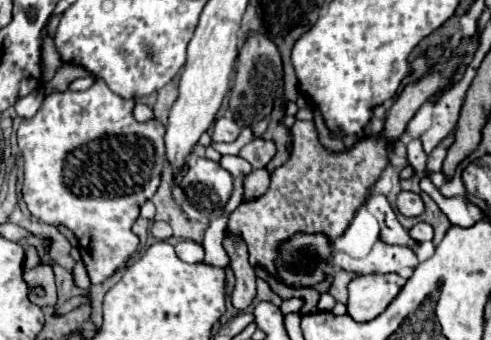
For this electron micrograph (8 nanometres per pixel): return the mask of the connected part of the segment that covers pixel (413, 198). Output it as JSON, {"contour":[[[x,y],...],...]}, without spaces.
{"contour":[[[400,192],[396,206],[398,206],[400,214],[404,214],[404,216],[420,216],[424,212],[422,198],[414,192]]]}

